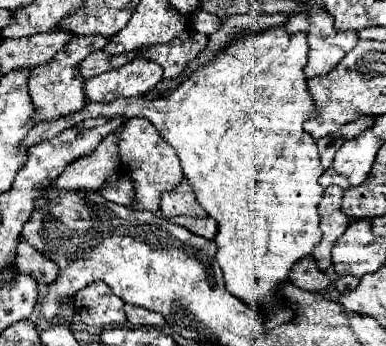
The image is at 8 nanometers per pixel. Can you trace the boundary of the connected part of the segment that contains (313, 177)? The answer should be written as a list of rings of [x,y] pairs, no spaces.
[[[285,26],[245,32],[243,36],[231,40],[225,50],[213,58],[213,62],[201,64],[189,72],[185,82],[181,82],[171,92],[171,96],[157,100],[145,100],[143,96],[117,98],[117,102],[109,104],[89,102],[79,112],[61,116],[41,126],[33,126],[21,142],[21,148],[29,150],[39,142],[57,136],[61,130],[101,114],[107,118],[117,114],[125,114],[127,118],[147,118],[165,138],[165,142],[175,148],[185,178],[193,186],[197,200],[219,224],[215,238],[219,246],[217,262],[225,274],[227,290],[233,296],[261,308],[267,316],[265,326],[273,328],[277,324],[285,324],[289,318],[293,318],[293,310],[289,310],[289,306],[279,300],[277,288],[289,280],[291,266],[311,254],[321,240],[317,204],[323,198],[323,188],[319,186],[323,166],[319,162],[315,140],[303,130],[303,122],[317,116],[313,96],[307,88],[307,76],[303,72],[307,64],[307,50],[307,32],[289,34]]]

